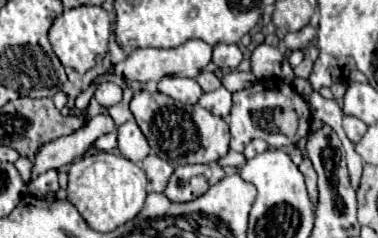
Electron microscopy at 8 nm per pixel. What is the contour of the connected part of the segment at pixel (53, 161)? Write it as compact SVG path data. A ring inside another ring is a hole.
M98 114L96 118L88 120L84 128L80 128L64 138L56 138L56 140L44 144L42 150L34 158L32 178L36 178L38 174L42 174L50 168L58 170L64 164L72 164L76 158L84 156L100 136L104 136L112 130L114 130L114 122L106 114Z

